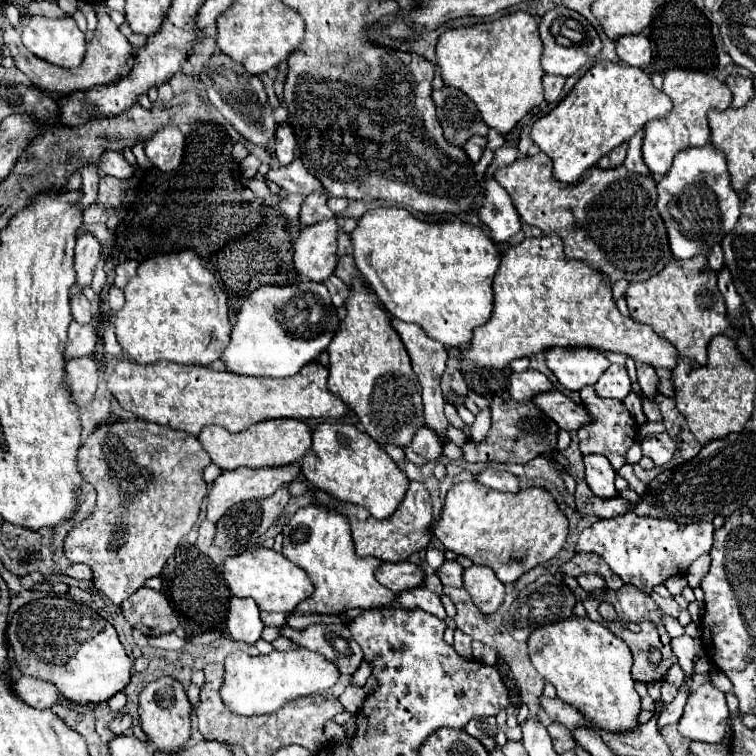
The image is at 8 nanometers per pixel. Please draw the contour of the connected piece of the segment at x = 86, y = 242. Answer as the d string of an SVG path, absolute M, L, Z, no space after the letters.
M91 233L81 235L77 239L77 247L75 247L75 273L77 273L77 285L87 287L91 285L91 277L93 277L93 269L99 261L99 239Z

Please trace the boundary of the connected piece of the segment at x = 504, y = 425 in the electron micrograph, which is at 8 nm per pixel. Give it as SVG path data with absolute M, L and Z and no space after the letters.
M493 397L491 405L491 429L487 437L481 443L475 443L471 439L465 441L463 449L463 461L477 463L477 461L491 461L491 463L527 463L535 459L541 453L555 451L557 443L557 423L547 419L547 415L541 415L537 407L533 407L531 401L505 401L499 397Z

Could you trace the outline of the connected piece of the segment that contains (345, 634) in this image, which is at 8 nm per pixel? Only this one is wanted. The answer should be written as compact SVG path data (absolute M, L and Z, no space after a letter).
M285 623L279 627L279 633L299 647L307 647L309 651L325 655L329 661L337 663L343 675L353 675L363 661L363 651L361 647L357 647L347 625L319 623L305 629L293 629Z

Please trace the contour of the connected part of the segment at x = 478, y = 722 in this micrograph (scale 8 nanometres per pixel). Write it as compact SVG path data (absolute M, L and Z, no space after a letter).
M485 717L485 719L473 719L465 725L465 731L479 739L487 751L491 751L495 747L495 735L497 735L497 725L495 725L495 717Z

